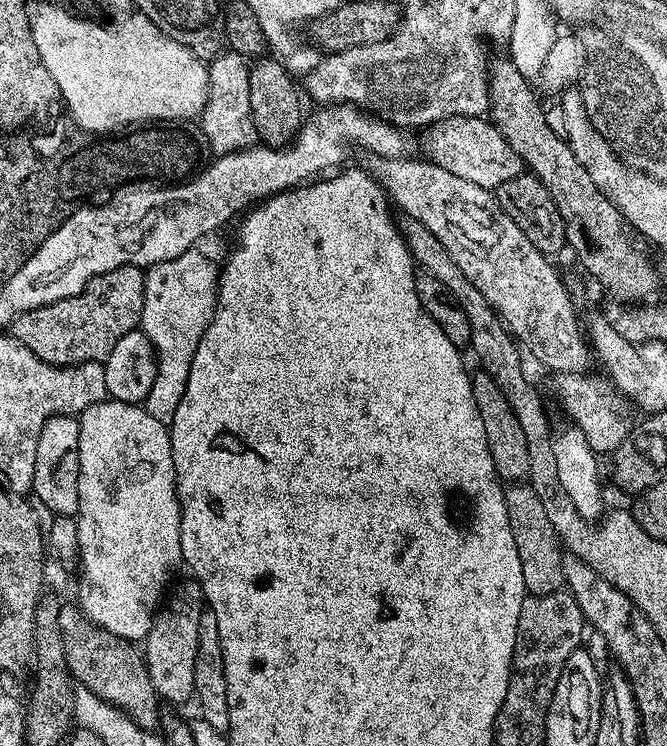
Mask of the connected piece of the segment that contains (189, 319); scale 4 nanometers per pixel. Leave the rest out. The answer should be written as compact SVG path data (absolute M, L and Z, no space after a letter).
M200 250L183 252L178 258L164 260L147 269L144 277L144 301L139 331L150 338L156 352L154 386L142 402L142 407L154 418L171 421L182 394L186 394L186 378L190 378L190 362L194 362L194 350L202 342L202 334L210 326L216 313L218 268L211 264Z

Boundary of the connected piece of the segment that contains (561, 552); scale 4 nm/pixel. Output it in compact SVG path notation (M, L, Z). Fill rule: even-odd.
M512 482L505 487L504 501L510 518L510 530L514 534L514 546L518 546L518 562L522 562L522 582L525 593L529 596L541 596L561 591L566 584L564 579L566 552L554 526L550 526L550 518L546 518L542 498L538 498L531 483Z

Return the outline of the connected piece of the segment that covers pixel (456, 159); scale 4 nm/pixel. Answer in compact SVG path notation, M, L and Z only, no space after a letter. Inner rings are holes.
M451 116L431 125L427 132L427 159L442 166L442 170L450 170L450 174L458 174L458 178L466 178L466 182L474 182L483 188L495 190L502 186L502 182L510 182L510 178L525 171L524 163L520 161L518 154L514 154L510 142L502 138L491 119L478 116Z

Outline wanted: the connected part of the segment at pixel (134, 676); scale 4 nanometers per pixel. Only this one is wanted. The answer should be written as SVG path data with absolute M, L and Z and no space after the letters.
M70 602L65 603L58 614L58 629L62 634L68 670L83 687L116 708L121 708L138 726L149 730L159 729L162 701L154 690L154 682L150 682L144 653L133 641L118 638L92 624L80 607Z

